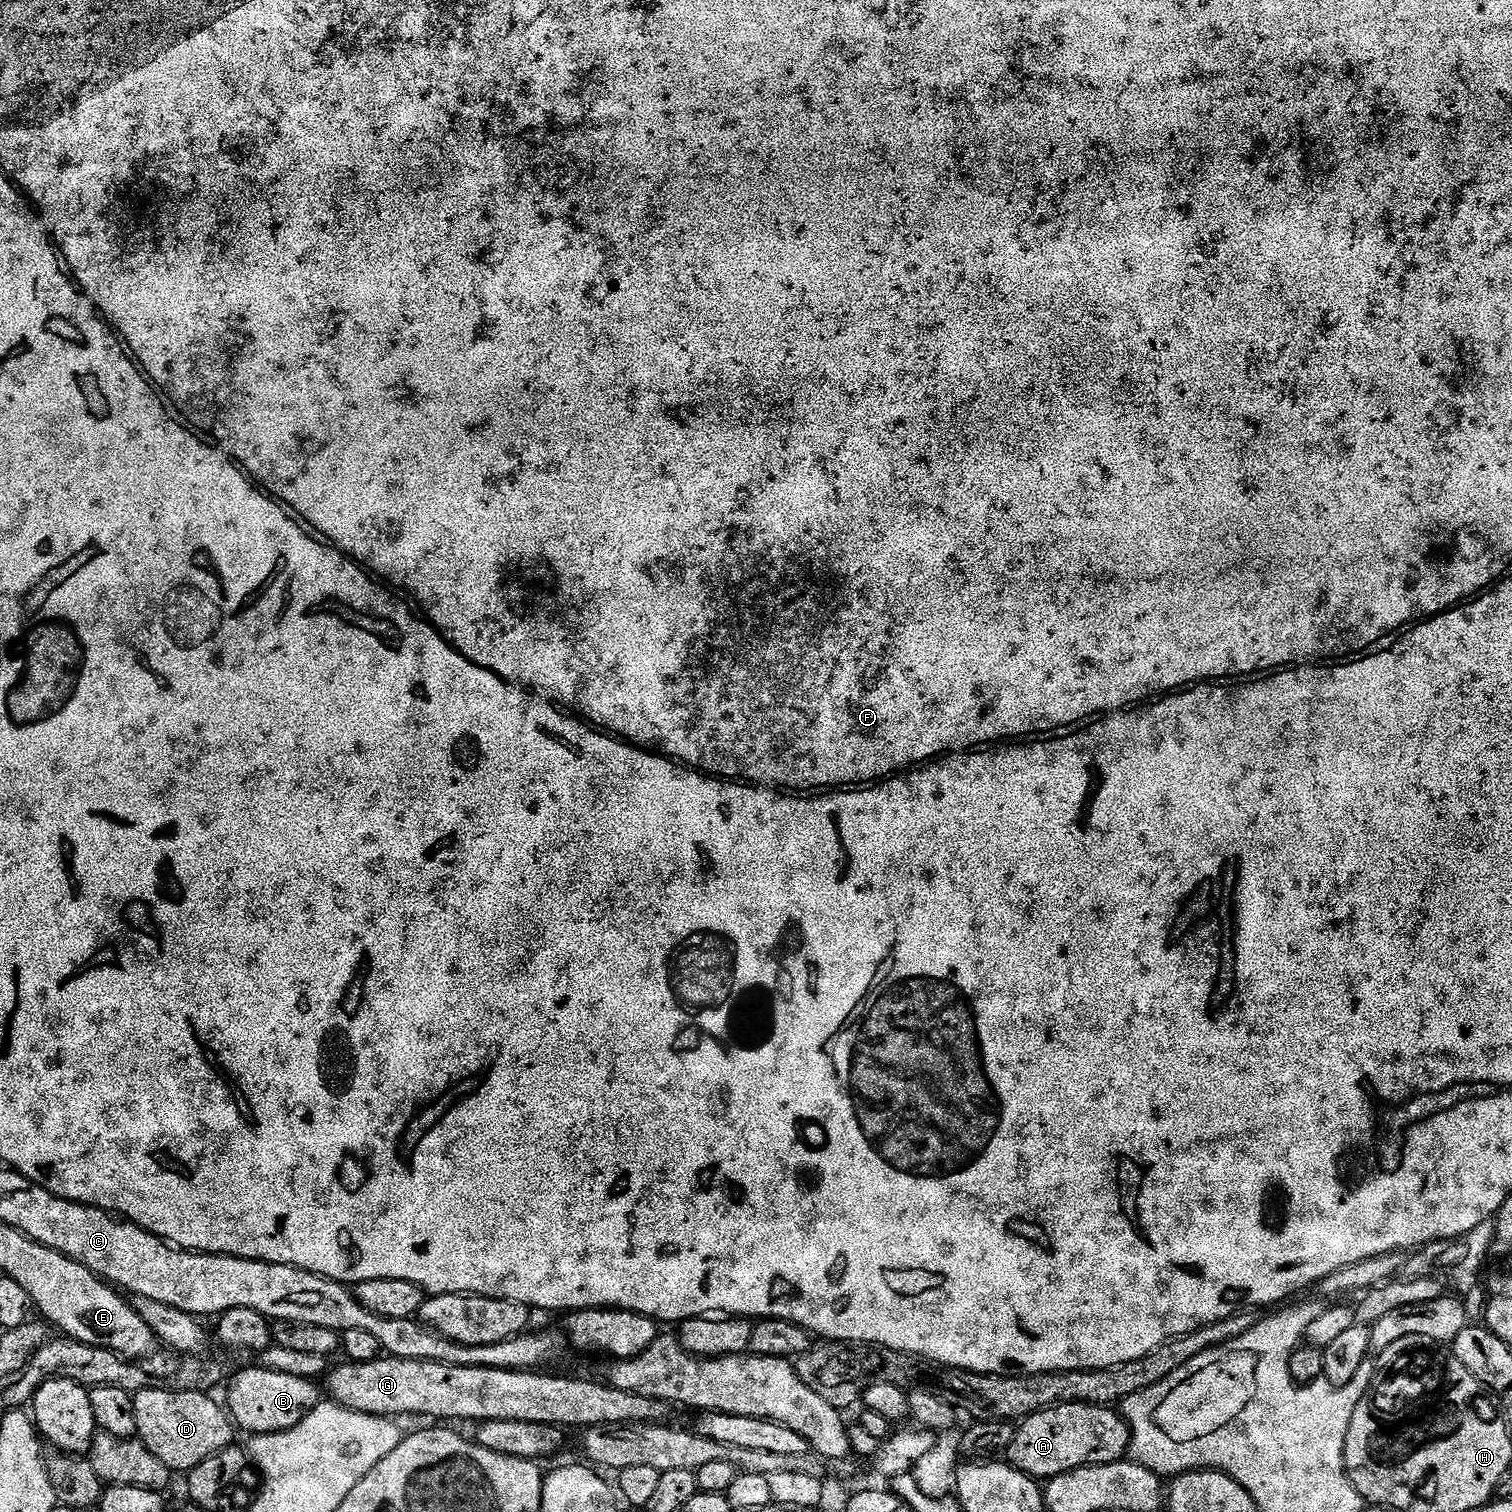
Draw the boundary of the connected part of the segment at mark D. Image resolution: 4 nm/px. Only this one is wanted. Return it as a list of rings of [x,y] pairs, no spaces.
[[[149,1386],[132,1396],[134,1418],[138,1418],[136,1436],[176,1474],[187,1474],[198,1462],[233,1443],[231,1415],[203,1392],[178,1392],[171,1387]]]

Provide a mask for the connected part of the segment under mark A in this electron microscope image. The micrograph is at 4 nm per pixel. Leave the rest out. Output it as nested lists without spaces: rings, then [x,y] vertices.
[[[1056,1404],[1019,1421],[1014,1438],[1006,1450],[1006,1460],[1033,1480],[1047,1482],[1054,1476],[1061,1476],[1075,1468],[1084,1468],[1088,1464],[1112,1464],[1116,1460],[1125,1459],[1131,1447],[1132,1432],[1115,1407],[1103,1404]]]

